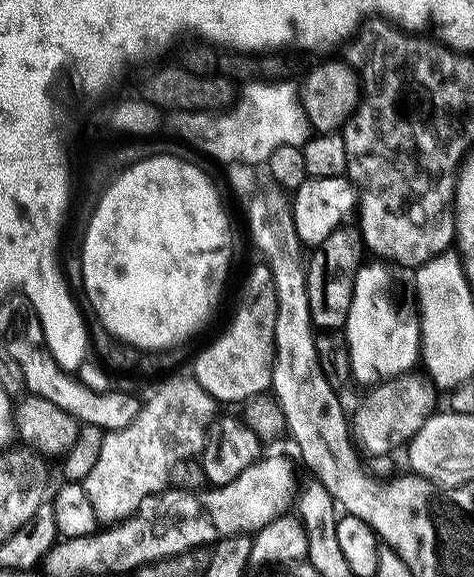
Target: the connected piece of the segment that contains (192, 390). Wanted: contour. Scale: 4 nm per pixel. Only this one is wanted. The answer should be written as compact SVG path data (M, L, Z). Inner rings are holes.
M173 379L154 393L153 400L146 407L144 404L140 408L139 417L129 426L121 431L108 432L103 441L103 449L99 449L99 461L95 461L95 469L91 469L83 481L98 520L124 521L148 500L145 499L148 495L153 497L166 490L170 486L169 474L173 466L181 459L196 456L205 446L205 433L215 415L213 407L214 400L209 398L209 394L197 384L196 379Z

